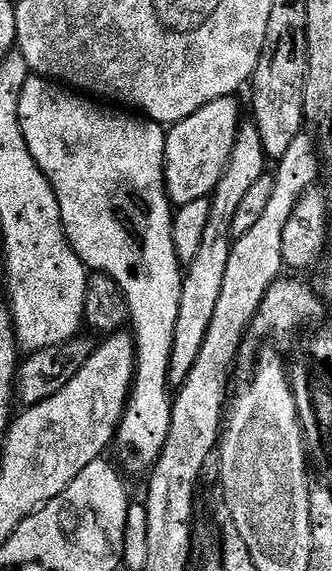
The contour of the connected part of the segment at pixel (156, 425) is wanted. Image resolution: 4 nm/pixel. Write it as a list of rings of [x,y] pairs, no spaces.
[[[30,74],[19,98],[19,122],[23,138],[27,138],[27,150],[31,150],[31,158],[35,158],[47,182],[51,182],[55,198],[59,198],[59,214],[63,218],[67,242],[71,242],[75,254],[86,269],[111,277],[127,298],[131,335],[137,346],[137,369],[133,375],[133,389],[129,392],[125,413],[117,428],[116,463],[126,473],[129,471],[133,476],[144,477],[159,462],[163,444],[167,442],[171,430],[174,393],[169,383],[169,367],[175,346],[175,326],[179,322],[179,298],[183,279],[183,265],[177,259],[173,241],[174,209],[165,189],[167,132],[162,125],[151,119],[138,118],[112,107],[100,108],[92,102],[97,103],[76,91],[66,90],[43,76]]]

